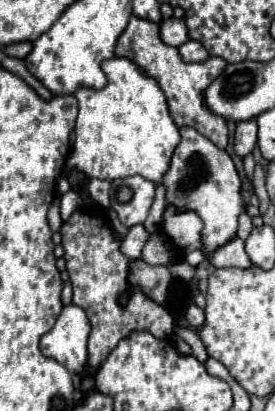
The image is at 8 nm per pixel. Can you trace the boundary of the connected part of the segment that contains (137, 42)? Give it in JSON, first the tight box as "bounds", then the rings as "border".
{"bounds":[115,17,229,149],"border":[[[131,17],[127,29],[123,31],[123,35],[117,41],[117,49],[115,49],[117,57],[127,57],[131,61],[135,61],[149,77],[157,79],[159,87],[163,89],[165,97],[169,99],[169,111],[173,121],[179,127],[193,127],[197,129],[201,135],[205,135],[207,139],[211,139],[219,149],[227,147],[229,141],[229,131],[227,131],[227,121],[213,113],[207,105],[205,105],[205,89],[209,87],[209,83],[215,81],[215,77],[219,77],[225,67],[227,61],[221,57],[209,57],[207,61],[201,63],[185,63],[179,55],[179,51],[171,45],[165,45],[159,37],[159,25],[147,19],[139,19],[139,17]]]}

